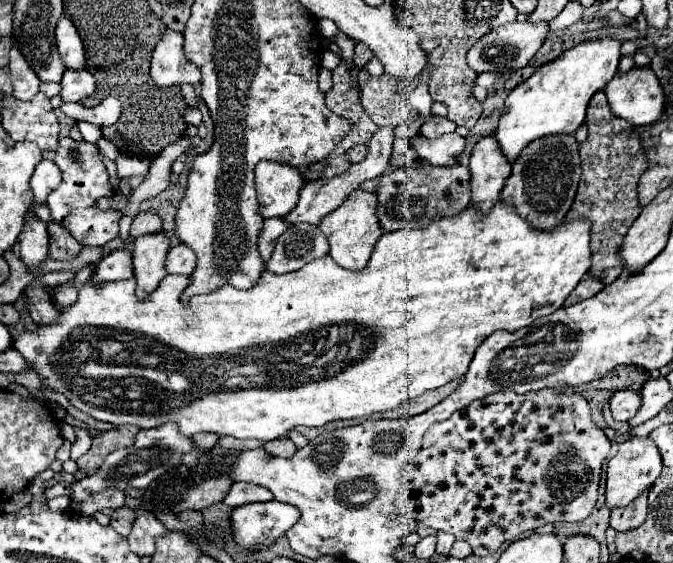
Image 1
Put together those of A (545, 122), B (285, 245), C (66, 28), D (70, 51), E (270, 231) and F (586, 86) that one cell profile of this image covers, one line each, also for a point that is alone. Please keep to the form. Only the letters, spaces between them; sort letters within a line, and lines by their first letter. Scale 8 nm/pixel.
A F
B
C D
E

